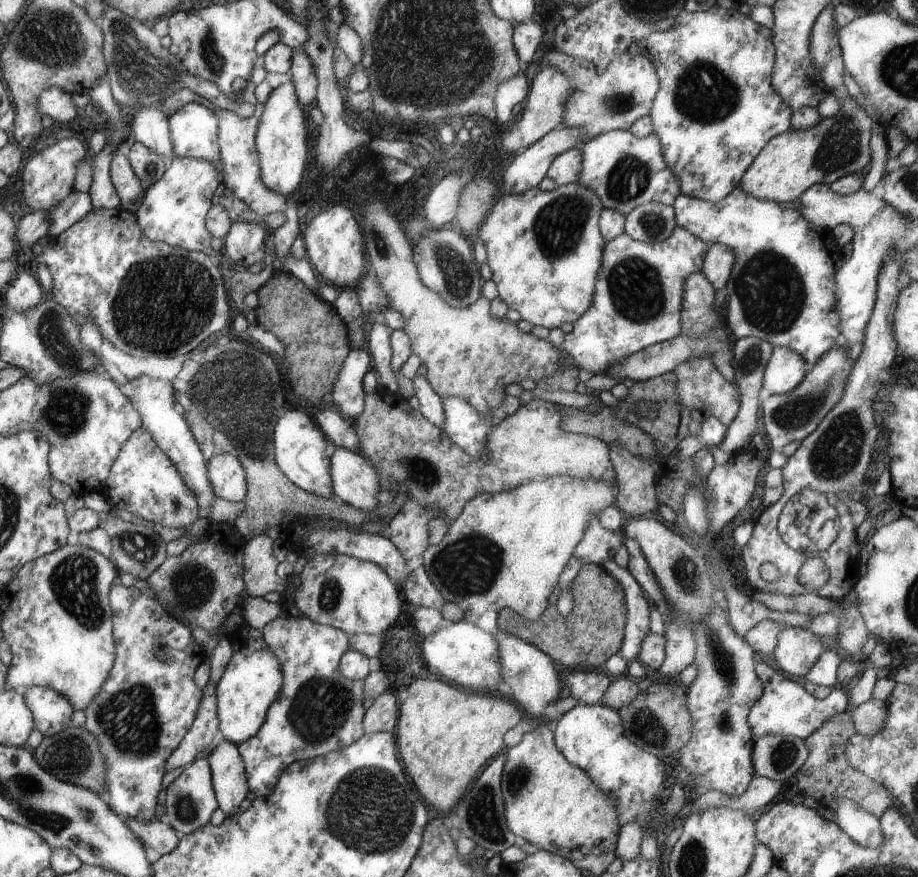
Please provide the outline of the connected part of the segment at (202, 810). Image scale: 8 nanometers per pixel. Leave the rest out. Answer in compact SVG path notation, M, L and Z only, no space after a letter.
M201 756L196 758L191 766L179 771L167 782L164 812L168 816L170 828L178 834L179 839L206 827L210 822L212 812L219 806L219 802L216 802L216 798L212 794L215 792L215 788L212 788L210 768L211 766L208 766L208 762L206 762L206 756Z

